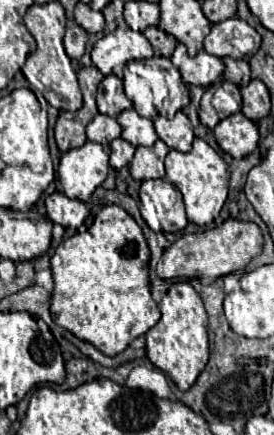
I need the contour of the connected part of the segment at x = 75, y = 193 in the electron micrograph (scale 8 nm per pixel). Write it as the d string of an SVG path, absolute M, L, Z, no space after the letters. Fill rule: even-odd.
M87 141L83 147L63 153L59 163L59 181L65 195L87 201L93 191L107 179L109 153L99 145Z

